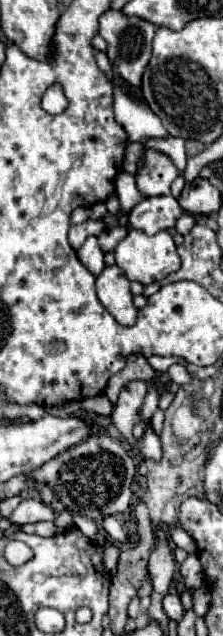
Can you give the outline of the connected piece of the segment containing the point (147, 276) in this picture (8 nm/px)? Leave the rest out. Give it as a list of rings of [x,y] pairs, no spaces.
[[[130,228],[130,234],[118,244],[114,254],[116,254],[116,266],[120,266],[130,280],[136,280],[144,286],[150,282],[164,280],[168,274],[172,274],[180,266],[180,256],[176,252],[176,244],[168,230],[160,230],[152,236],[148,236],[142,230]]]

